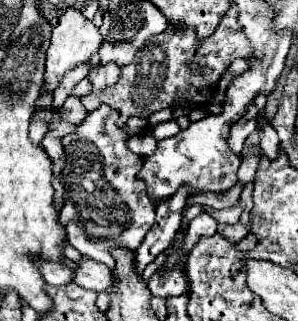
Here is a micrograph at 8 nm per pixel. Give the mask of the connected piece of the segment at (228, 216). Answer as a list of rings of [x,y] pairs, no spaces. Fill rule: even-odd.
[[[235,204],[225,210],[215,210],[215,208],[203,206],[203,212],[209,214],[213,220],[217,220],[217,224],[235,224],[235,222],[239,222],[239,218],[243,214],[243,204]]]

